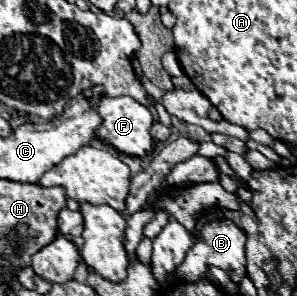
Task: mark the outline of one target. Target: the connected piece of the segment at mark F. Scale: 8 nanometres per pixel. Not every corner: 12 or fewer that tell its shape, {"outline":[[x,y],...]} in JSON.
{"outline":[[131,96],[103,98],[97,136],[129,156],[153,150],[153,116]]}

